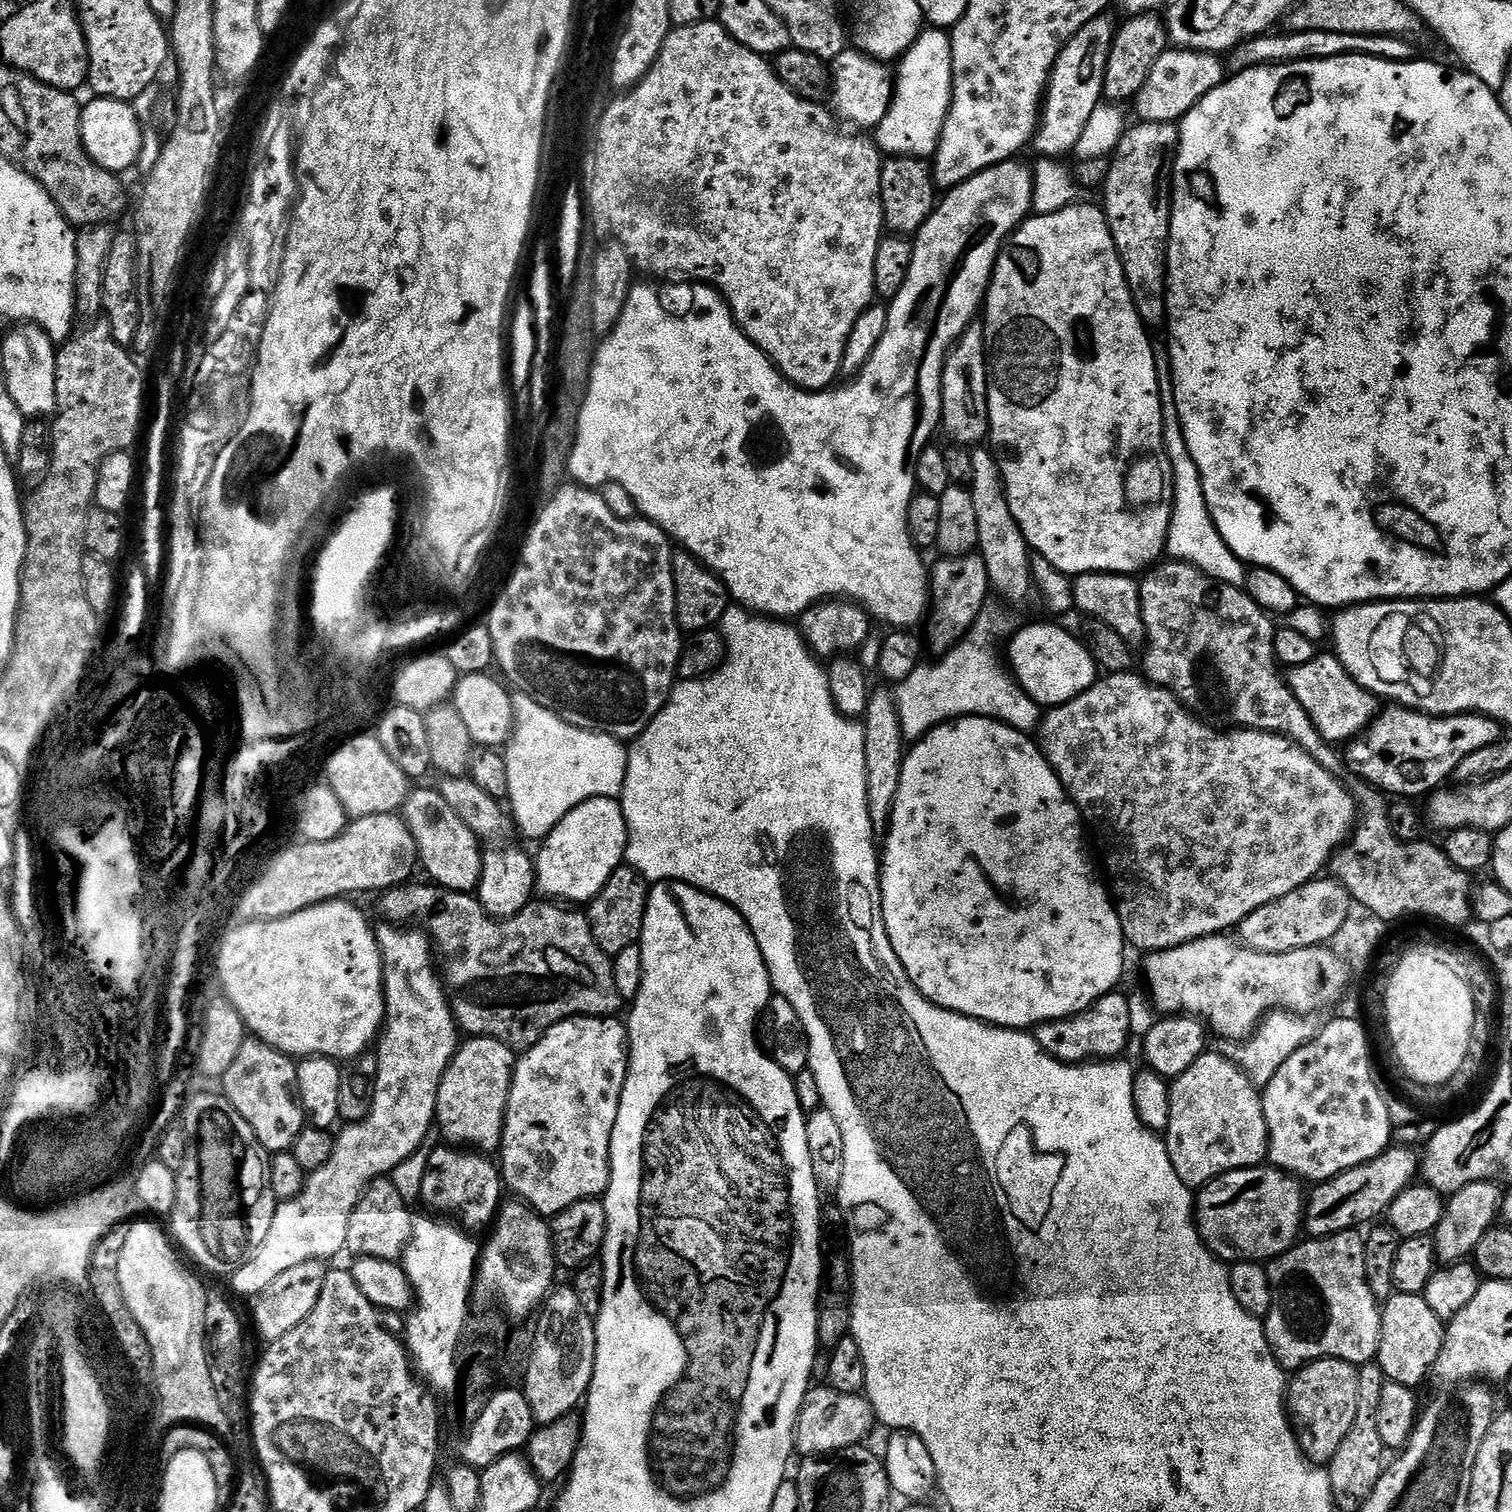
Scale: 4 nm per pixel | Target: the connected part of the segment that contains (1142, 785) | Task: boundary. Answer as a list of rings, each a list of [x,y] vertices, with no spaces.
[[[1130,671],[1105,675],[1097,679],[1091,688],[1078,694],[1078,698],[1049,707],[1043,713],[1043,720],[1038,727],[1040,751],[1049,760],[1081,817],[1089,825],[1092,823],[1097,834],[1101,836],[1104,864],[1108,867],[1109,874],[1120,883],[1116,892],[1114,888],[1114,896],[1124,939],[1131,947],[1133,944],[1134,947],[1141,948],[1141,953],[1144,954],[1165,952],[1168,948],[1177,948],[1179,944],[1203,936],[1227,933],[1260,907],[1290,894],[1309,880],[1315,880],[1329,867],[1329,854],[1335,853],[1349,839],[1358,820],[1357,800],[1348,788],[1344,789],[1340,785],[1341,777],[1324,769],[1311,754],[1302,750],[1287,736],[1239,726],[1233,727],[1233,732],[1215,732],[1199,718],[1201,719],[1195,711],[1190,710],[1188,705],[1168,688],[1161,688],[1143,675]]]

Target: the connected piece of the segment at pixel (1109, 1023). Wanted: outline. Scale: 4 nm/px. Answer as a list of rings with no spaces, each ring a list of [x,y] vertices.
[[[1113,990],[1077,1016],[1068,1016],[1064,1020],[1047,1020],[1045,1024],[1036,1025],[1034,1035],[1042,1050],[1063,1064],[1115,1060],[1125,1055],[1128,1039],[1132,1036],[1132,1008],[1120,990]]]

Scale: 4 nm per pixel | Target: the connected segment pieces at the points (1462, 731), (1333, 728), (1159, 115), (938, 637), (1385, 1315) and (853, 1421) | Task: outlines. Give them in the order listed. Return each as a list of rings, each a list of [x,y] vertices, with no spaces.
[[[1460,713],[1458,715],[1439,716],[1434,719],[1434,728],[1418,728],[1418,730],[1400,730],[1390,740],[1394,744],[1388,744],[1384,750],[1372,755],[1366,755],[1364,762],[1363,779],[1376,787],[1383,793],[1390,792],[1396,796],[1406,796],[1414,798],[1424,794],[1429,795],[1443,787],[1449,777],[1455,775],[1456,768],[1470,754],[1477,752],[1484,746],[1496,744],[1503,739],[1504,732],[1501,721],[1493,719],[1492,716],[1486,716],[1484,713]]]
[[[1317,654],[1310,662],[1291,669],[1287,673],[1286,681],[1298,702],[1306,710],[1306,714],[1320,731],[1320,735],[1329,742],[1346,740],[1352,742],[1357,739],[1359,732],[1363,733],[1377,719],[1377,697],[1354,679],[1342,666],[1342,662],[1335,654]]]
[[[1175,48],[1164,52],[1158,62],[1154,62],[1150,78],[1146,78],[1142,90],[1134,98],[1136,112],[1140,115],[1137,117],[1141,121],[1157,120],[1167,124],[1179,122],[1204,95],[1226,79],[1226,64],[1219,55],[1199,50],[1188,53],[1184,48]]]
[[[975,551],[965,556],[944,556],[936,565],[933,563],[930,568],[930,615],[926,620],[927,647],[939,654],[947,654],[957,647],[971,633],[980,612],[989,603],[991,588],[986,562]]]
[[[1399,1291],[1383,1301],[1380,1317],[1382,1330],[1376,1351],[1378,1365],[1388,1375],[1387,1379],[1391,1383],[1413,1390],[1419,1389],[1419,1384],[1435,1369],[1438,1354],[1442,1354],[1445,1321],[1440,1320],[1434,1310],[1430,1310],[1423,1295]]]
[[[827,1386],[809,1387],[796,1419],[794,1448],[801,1457],[829,1456],[843,1448],[864,1444],[872,1432],[874,1413],[867,1396],[855,1392],[839,1392]]]

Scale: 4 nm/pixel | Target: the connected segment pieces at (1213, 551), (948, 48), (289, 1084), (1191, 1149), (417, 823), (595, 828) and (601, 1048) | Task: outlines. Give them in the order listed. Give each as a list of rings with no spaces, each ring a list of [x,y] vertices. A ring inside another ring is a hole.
[[[1164,432],[1164,447],[1168,460],[1172,463],[1170,484],[1176,490],[1172,499],[1172,521],[1168,531],[1167,555],[1173,560],[1184,560],[1187,564],[1193,564],[1195,568],[1201,568],[1207,576],[1221,580],[1223,584],[1243,585],[1246,580],[1246,565],[1233,554],[1230,546],[1226,546],[1222,534],[1218,534],[1216,524],[1206,506],[1198,466],[1188,453],[1184,432]]]
[[[944,30],[921,31],[920,37],[910,45],[899,64],[900,73],[897,71],[894,76],[892,104],[880,124],[876,125],[874,139],[881,153],[893,157],[931,153],[936,147],[932,142],[932,124],[936,124],[936,116],[940,116],[940,108],[932,108],[932,104],[936,104],[944,92],[952,92],[952,41],[949,33]]]
[[[255,1038],[245,1039],[242,1050],[238,1050],[238,1058],[230,1070],[222,1078],[224,1084],[223,1095],[232,1104],[234,1110],[246,1120],[256,1135],[255,1143],[261,1145],[268,1154],[292,1150],[297,1140],[302,1136],[304,1124],[306,1128],[306,1113],[301,1105],[298,1089],[296,1087],[297,1061],[285,1052],[279,1052],[274,1046]]]
[[[1212,1050],[1205,1051],[1185,1073],[1171,1081],[1170,1126],[1166,1143],[1170,1162],[1178,1170],[1178,1178],[1193,1190],[1199,1190],[1222,1174],[1239,1168],[1258,1168],[1268,1160],[1268,1127],[1264,1113],[1264,1097],[1251,1076],[1239,1063],[1227,1060]]]
[[[435,787],[409,791],[402,817],[408,824],[419,852],[419,863],[428,871],[427,879],[450,891],[475,893],[482,874],[481,841],[467,828],[462,818],[447,805]]]
[[[595,796],[582,802],[562,817],[540,846],[540,857],[534,860],[539,891],[560,902],[577,900],[580,906],[587,905],[606,886],[610,874],[625,863],[628,823],[623,803],[611,796]]]
[[[576,1015],[571,1019],[558,1021],[541,1037],[537,1044],[529,1048],[516,1061],[516,1071],[512,1074],[512,1089],[508,1099],[508,1113],[504,1115],[504,1138],[498,1149],[498,1164],[502,1169],[502,1179],[509,1193],[524,1199],[523,1203],[545,1218],[557,1216],[562,1210],[574,1206],[579,1200],[603,1197],[612,1181],[612,1135],[614,1122],[618,1122],[618,1106],[622,1102],[622,1090],[628,1073],[628,1030],[619,1019],[607,1016]]]

